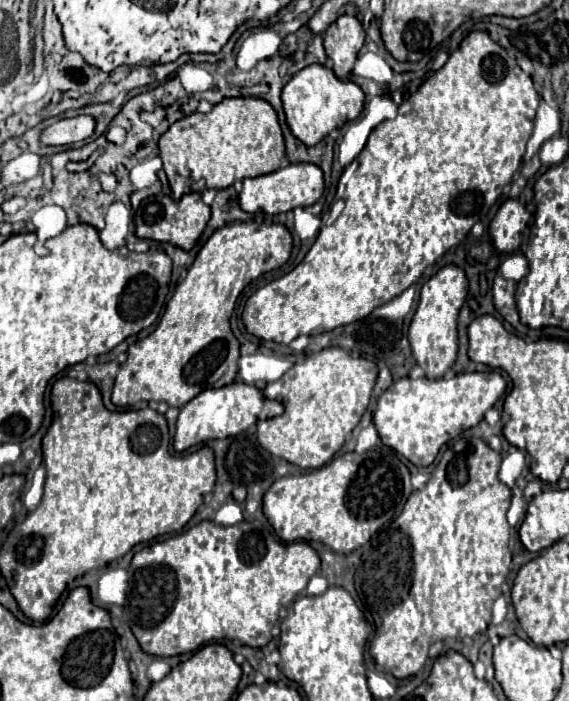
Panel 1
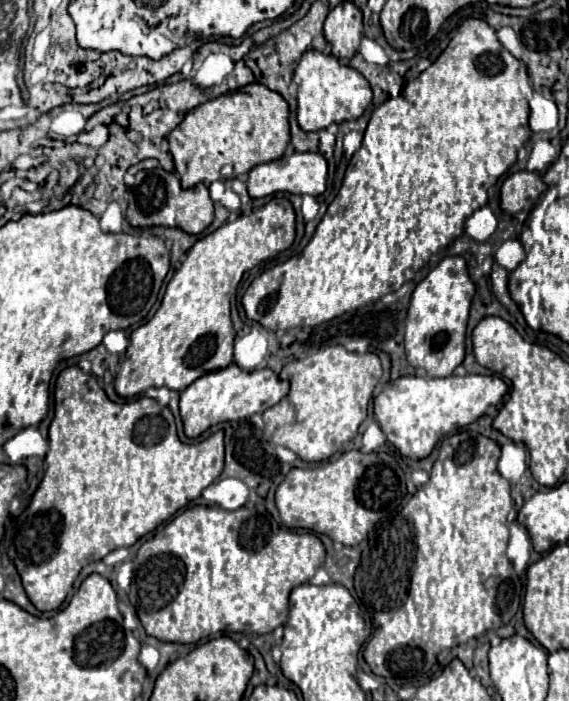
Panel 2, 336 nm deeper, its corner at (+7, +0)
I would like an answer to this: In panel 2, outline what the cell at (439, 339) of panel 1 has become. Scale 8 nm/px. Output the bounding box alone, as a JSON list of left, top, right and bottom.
[406,256,474,376]

